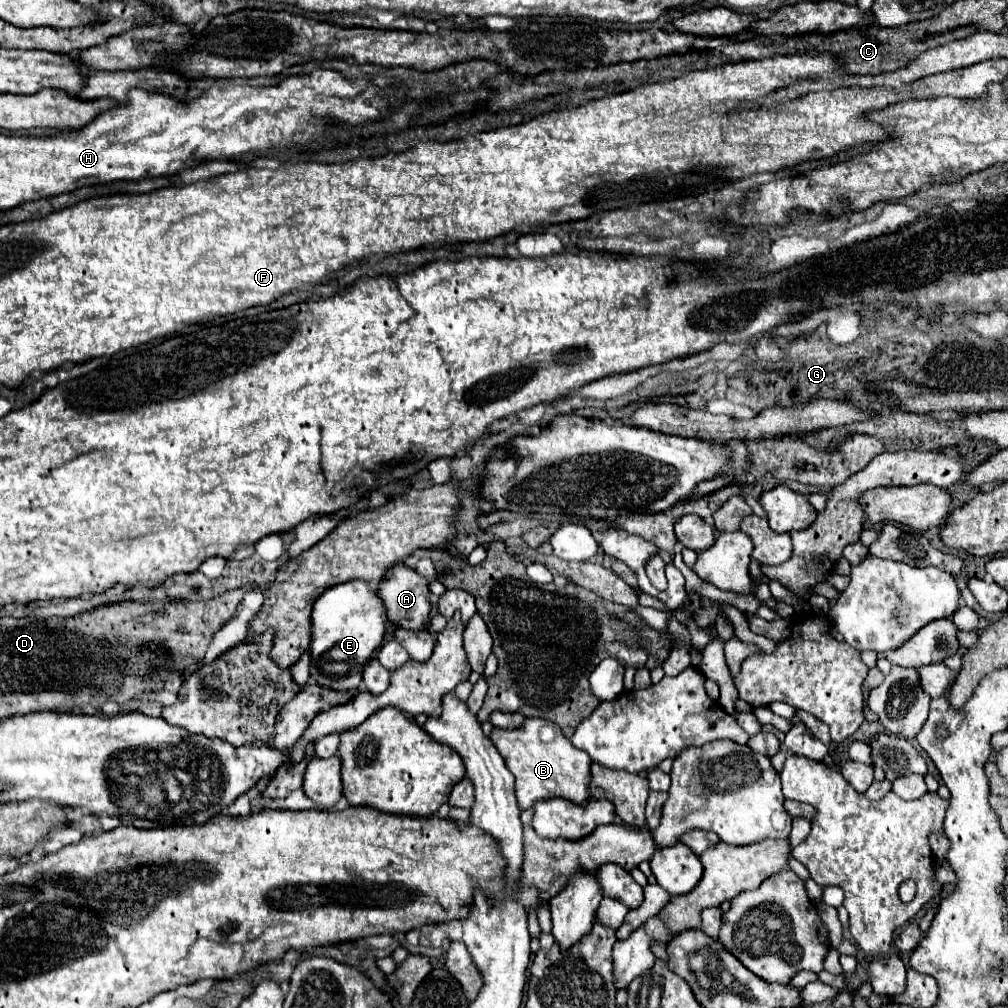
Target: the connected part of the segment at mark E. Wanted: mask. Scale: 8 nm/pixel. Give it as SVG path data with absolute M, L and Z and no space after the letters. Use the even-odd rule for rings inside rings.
M348 580L344 584L328 588L312 610L312 664L310 676L334 690L360 688L362 670L368 664L376 648L380 648L386 632L386 608L376 588L370 588L366 580Z

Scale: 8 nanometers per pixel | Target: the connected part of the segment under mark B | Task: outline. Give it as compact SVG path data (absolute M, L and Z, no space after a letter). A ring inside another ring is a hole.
M528 718L528 722L516 730L494 728L490 740L502 754L508 770L516 776L516 798L522 810L532 808L536 800L554 796L572 800L574 804L586 804L592 798L592 760L586 756L586 752L574 748L570 740L560 732L560 728L556 728L556 724L540 718Z

